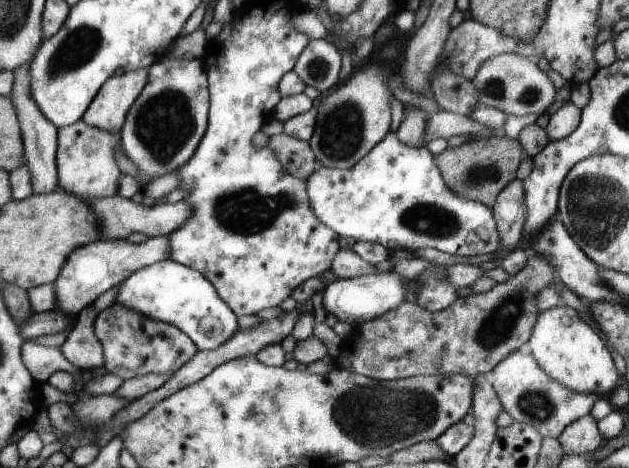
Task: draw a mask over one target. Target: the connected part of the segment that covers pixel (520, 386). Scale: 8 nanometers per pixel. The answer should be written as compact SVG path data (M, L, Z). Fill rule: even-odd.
M512 350L512 353L509 353L490 373L486 373L484 378L495 388L503 410L512 417L512 421L538 428L542 439L557 437L568 424L589 414L592 404L599 397L596 394L570 390L562 382L556 382L542 370L532 354L524 355L518 350Z

